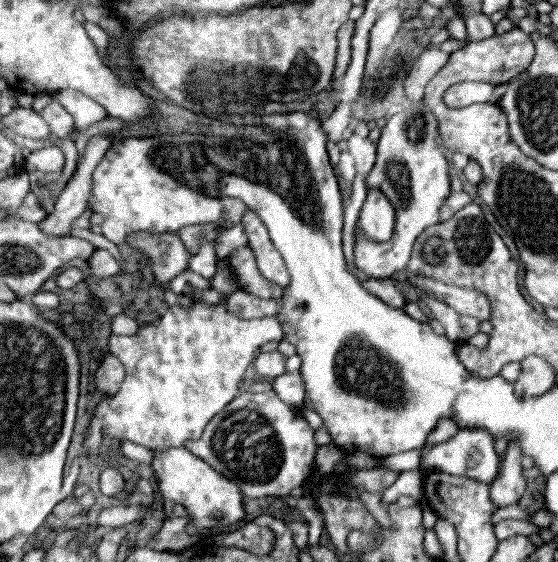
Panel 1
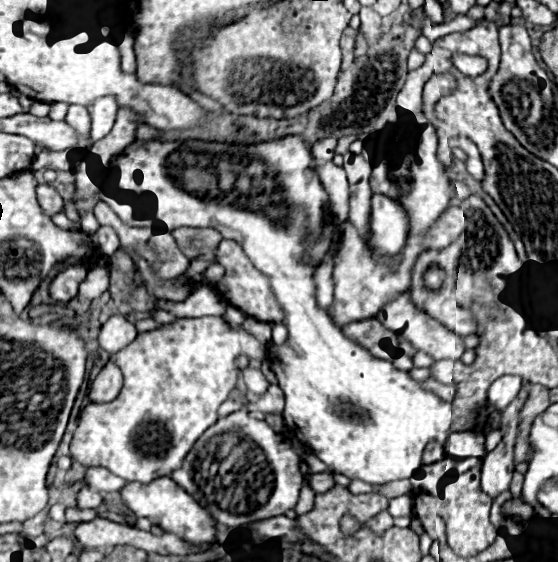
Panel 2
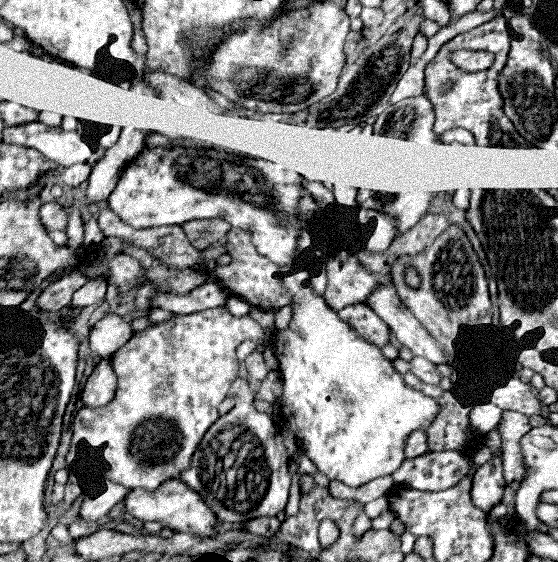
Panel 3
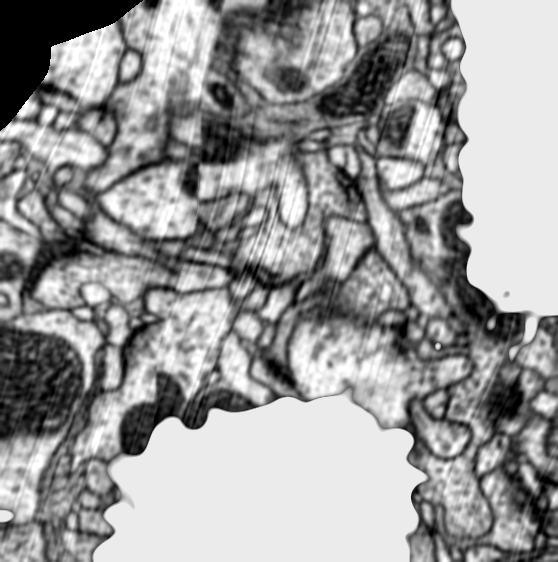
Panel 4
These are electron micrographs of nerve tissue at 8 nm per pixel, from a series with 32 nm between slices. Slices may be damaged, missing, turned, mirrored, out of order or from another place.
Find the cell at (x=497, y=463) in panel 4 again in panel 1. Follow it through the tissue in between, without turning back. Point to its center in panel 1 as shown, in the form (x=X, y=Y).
(x=507, y=490)

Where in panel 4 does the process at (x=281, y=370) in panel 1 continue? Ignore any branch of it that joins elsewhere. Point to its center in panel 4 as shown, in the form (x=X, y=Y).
(x=250, y=329)

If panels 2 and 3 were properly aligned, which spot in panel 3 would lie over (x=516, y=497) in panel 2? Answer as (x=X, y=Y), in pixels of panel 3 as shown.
(x=511, y=512)

